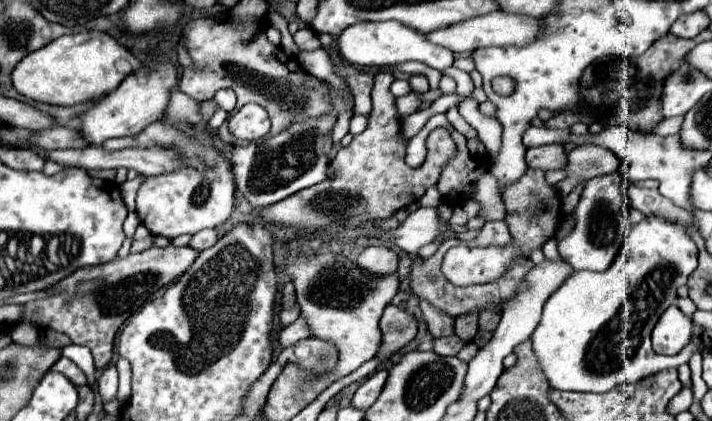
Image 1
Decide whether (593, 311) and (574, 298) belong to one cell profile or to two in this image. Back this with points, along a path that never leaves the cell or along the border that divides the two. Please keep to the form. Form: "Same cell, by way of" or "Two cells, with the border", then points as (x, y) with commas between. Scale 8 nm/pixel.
Same cell, by way of (581, 308)

